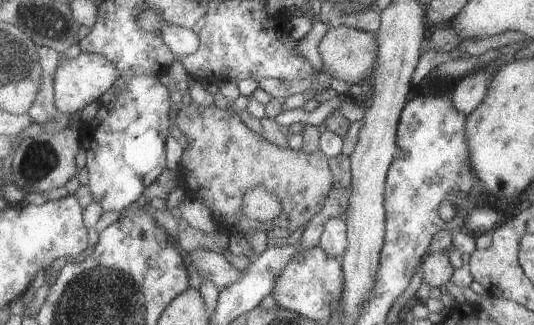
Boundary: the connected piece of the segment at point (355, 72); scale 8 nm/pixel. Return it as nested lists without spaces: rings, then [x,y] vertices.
[[[346,25],[332,26],[327,35],[319,43],[320,58],[325,72],[333,79],[341,79],[345,83],[361,83],[365,77],[370,77],[377,60],[378,45],[372,33],[347,27]]]

